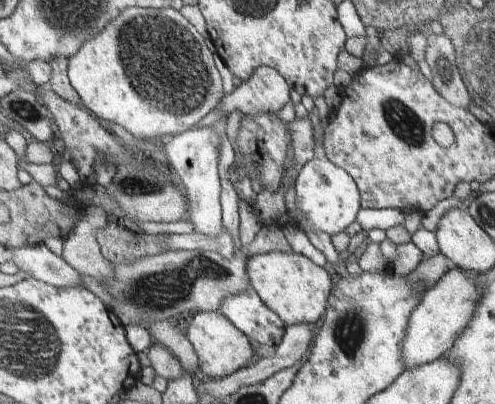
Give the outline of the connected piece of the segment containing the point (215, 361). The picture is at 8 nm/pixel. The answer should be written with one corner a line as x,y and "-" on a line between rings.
199,311
195,314
186,332
197,350
199,364
204,379
222,378
233,375
237,370
250,364
254,356
254,348
250,338
242,330
238,330
229,318
218,311

